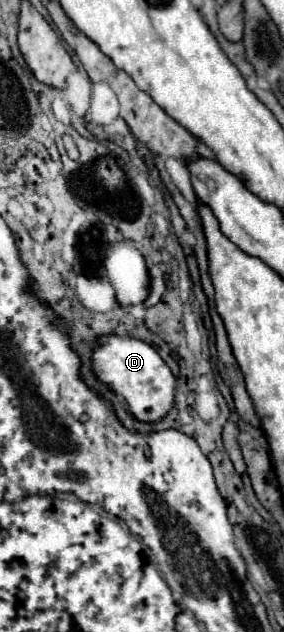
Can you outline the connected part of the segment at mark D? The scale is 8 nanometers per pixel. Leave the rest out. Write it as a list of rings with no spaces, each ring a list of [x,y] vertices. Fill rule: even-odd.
[[[105,335],[93,347],[91,367],[103,385],[127,401],[129,413],[143,423],[157,423],[175,405],[175,377],[159,353],[145,341],[135,337]]]

